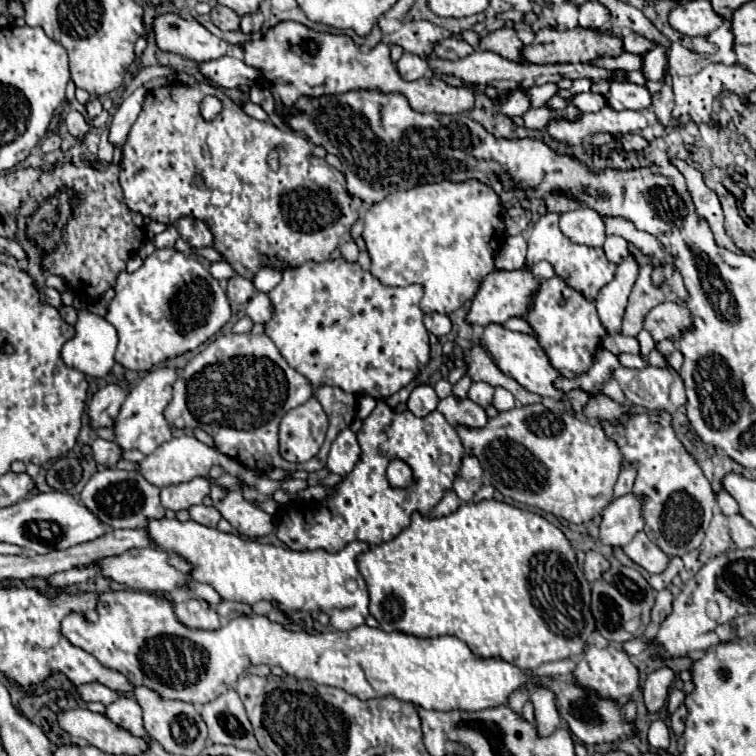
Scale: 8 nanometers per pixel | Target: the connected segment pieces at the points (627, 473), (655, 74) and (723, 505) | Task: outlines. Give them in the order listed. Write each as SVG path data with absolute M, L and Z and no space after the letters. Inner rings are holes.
M630 466L630 468L622 470L622 472L620 472L620 476L618 476L618 482L614 484L614 498L626 496L626 494L632 490L634 478L636 478L636 468L634 468L634 466Z
M656 46L642 54L642 74L646 80L658 82L662 78L664 66L666 66L666 50L664 48Z
M724 488L720 490L718 506L720 506L720 510L722 510L726 516L730 516L730 514L738 514L738 504L734 502L734 498L732 498Z

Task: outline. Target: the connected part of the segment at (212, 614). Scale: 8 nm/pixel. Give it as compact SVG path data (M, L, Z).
M188 598L184 602L178 602L174 610L178 620L190 628L202 628L202 630L220 628L220 616L202 598Z

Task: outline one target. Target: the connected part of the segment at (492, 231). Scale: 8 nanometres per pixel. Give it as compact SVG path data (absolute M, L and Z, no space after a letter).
M466 180L462 184L440 182L424 184L406 192L388 194L382 202L372 204L364 216L362 238L372 258L370 272L386 286L408 286L422 284L422 310L450 314L458 310L464 302L472 300L482 280L494 268L494 256L506 240L504 216L498 194L476 180Z

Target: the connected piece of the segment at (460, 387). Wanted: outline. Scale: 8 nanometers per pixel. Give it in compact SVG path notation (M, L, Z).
M462 376L462 378L454 384L452 394L454 394L456 398L466 398L466 396L468 396L468 388L470 388L470 384L472 384L472 380L470 380L468 376Z

